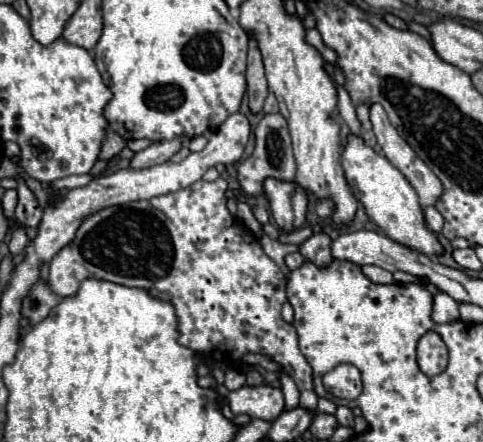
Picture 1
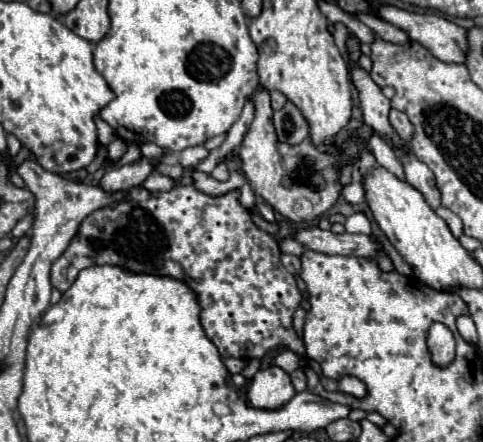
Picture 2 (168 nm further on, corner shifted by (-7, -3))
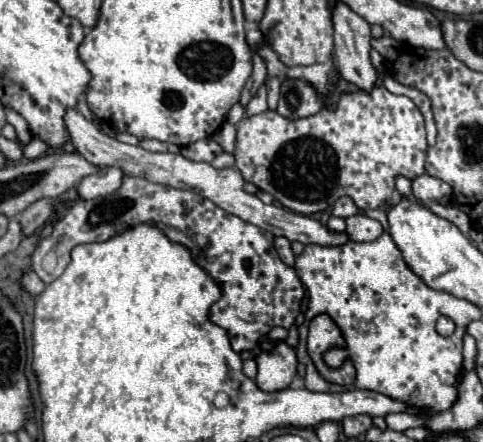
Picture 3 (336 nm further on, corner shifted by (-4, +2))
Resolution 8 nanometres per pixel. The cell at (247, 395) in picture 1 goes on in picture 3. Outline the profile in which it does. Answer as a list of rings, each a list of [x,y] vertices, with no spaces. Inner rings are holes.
[[[277,340],[271,350],[261,350],[255,362],[259,368],[255,382],[265,392],[287,388],[297,374],[295,348],[283,340]]]

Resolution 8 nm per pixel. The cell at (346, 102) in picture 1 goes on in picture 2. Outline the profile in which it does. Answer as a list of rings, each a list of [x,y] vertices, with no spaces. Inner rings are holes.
[[[372,135],[368,139],[368,145],[376,157],[376,163],[380,167],[386,167],[388,171],[392,171],[398,179],[404,179],[404,169],[400,165],[400,161],[394,157],[394,151],[390,149],[390,145],[380,137],[380,135]]]

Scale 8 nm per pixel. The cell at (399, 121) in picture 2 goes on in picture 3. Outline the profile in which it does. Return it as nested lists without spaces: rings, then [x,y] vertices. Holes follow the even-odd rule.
[[[373,86],[371,92],[357,90],[341,94],[335,106],[327,106],[307,118],[291,120],[281,116],[277,110],[265,110],[257,116],[243,118],[237,124],[235,166],[241,176],[297,214],[323,212],[341,196],[349,196],[359,210],[383,208],[395,192],[397,176],[413,180],[425,174],[425,158],[427,132],[423,114],[411,98],[391,94],[385,86]]]

